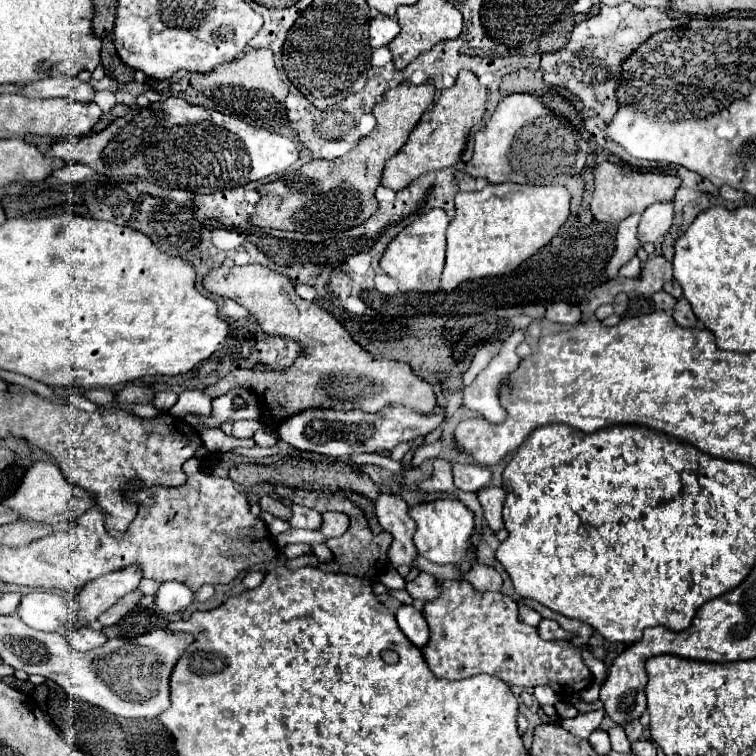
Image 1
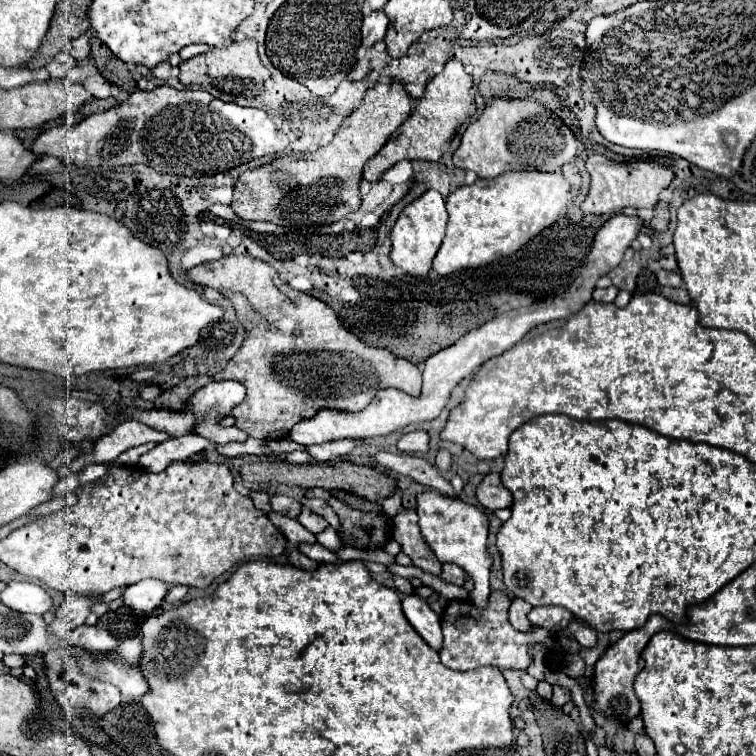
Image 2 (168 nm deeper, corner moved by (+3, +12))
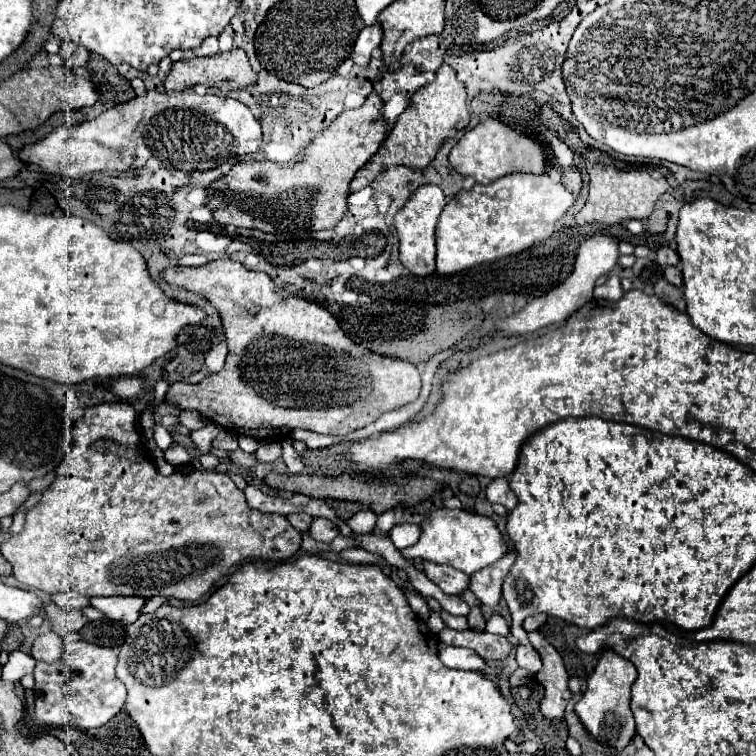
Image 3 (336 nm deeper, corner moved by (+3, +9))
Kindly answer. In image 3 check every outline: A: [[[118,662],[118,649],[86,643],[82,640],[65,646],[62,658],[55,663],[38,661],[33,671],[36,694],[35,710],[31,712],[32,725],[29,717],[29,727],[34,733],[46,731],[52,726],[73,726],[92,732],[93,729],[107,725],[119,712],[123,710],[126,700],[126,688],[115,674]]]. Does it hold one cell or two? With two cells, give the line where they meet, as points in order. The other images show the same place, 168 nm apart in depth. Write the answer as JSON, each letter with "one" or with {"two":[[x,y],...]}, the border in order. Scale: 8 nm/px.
{"A":"one"}

